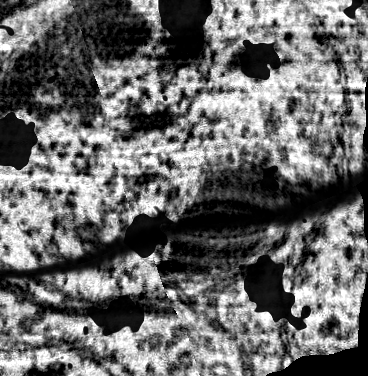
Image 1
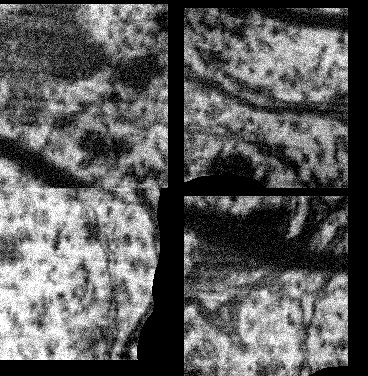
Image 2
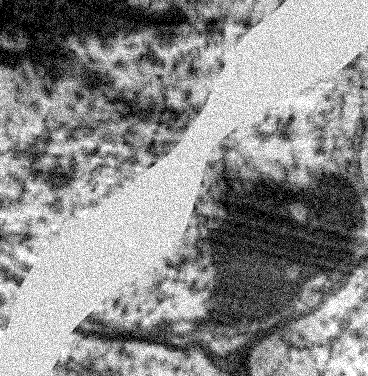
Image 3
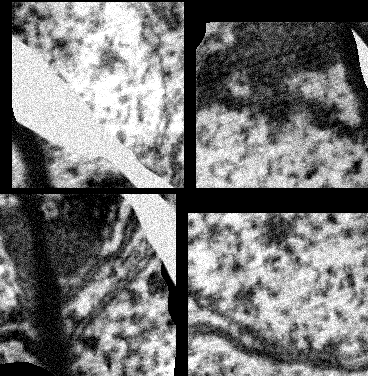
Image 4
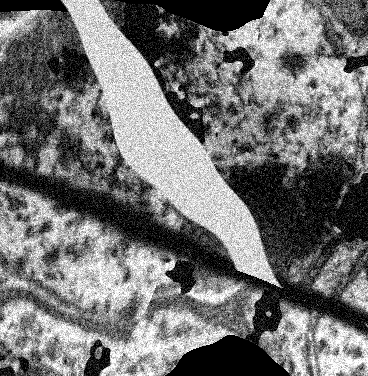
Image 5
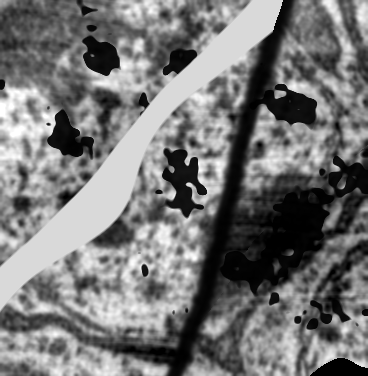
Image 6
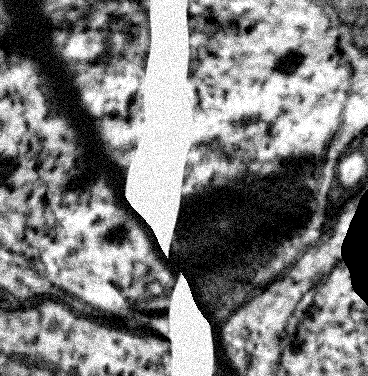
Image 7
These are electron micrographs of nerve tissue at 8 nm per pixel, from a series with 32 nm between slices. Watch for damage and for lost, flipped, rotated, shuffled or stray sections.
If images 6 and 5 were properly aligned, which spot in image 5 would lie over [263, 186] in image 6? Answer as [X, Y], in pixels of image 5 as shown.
[305, 163]

